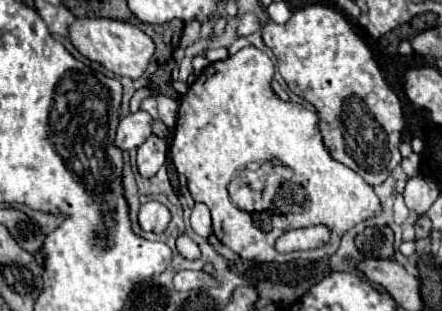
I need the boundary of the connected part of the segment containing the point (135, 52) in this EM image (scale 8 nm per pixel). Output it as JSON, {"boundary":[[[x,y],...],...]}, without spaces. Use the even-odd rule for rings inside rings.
{"boundary":[[[79,18],[69,28],[69,38],[73,46],[89,60],[103,64],[117,76],[127,76],[139,80],[149,66],[149,60],[155,52],[153,40],[133,24],[111,20],[111,18]]]}

